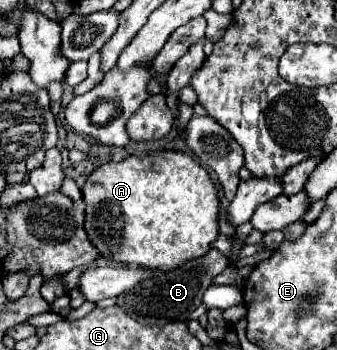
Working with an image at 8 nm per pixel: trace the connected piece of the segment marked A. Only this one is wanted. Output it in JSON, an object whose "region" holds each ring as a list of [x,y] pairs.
{"region":[[[158,151],[146,157],[126,157],[118,163],[104,163],[86,179],[82,199],[86,203],[84,229],[88,239],[98,249],[100,257],[114,263],[170,271],[194,257],[206,255],[218,237],[218,191],[208,171],[196,159],[180,151]]]}

